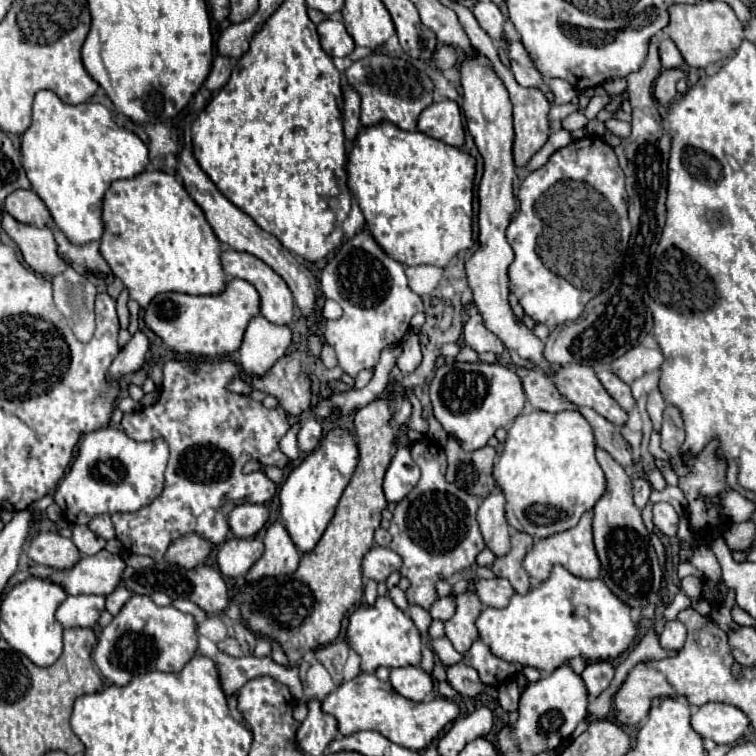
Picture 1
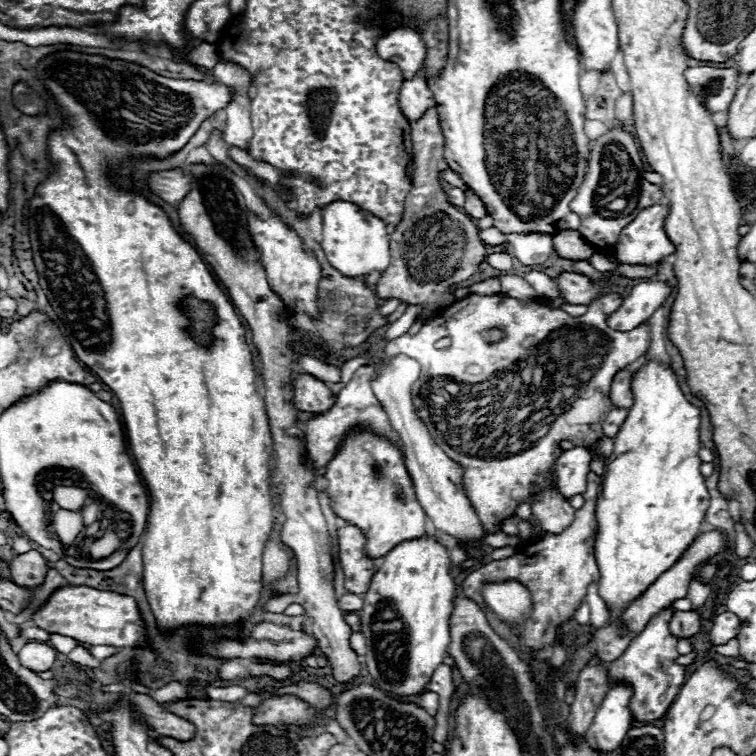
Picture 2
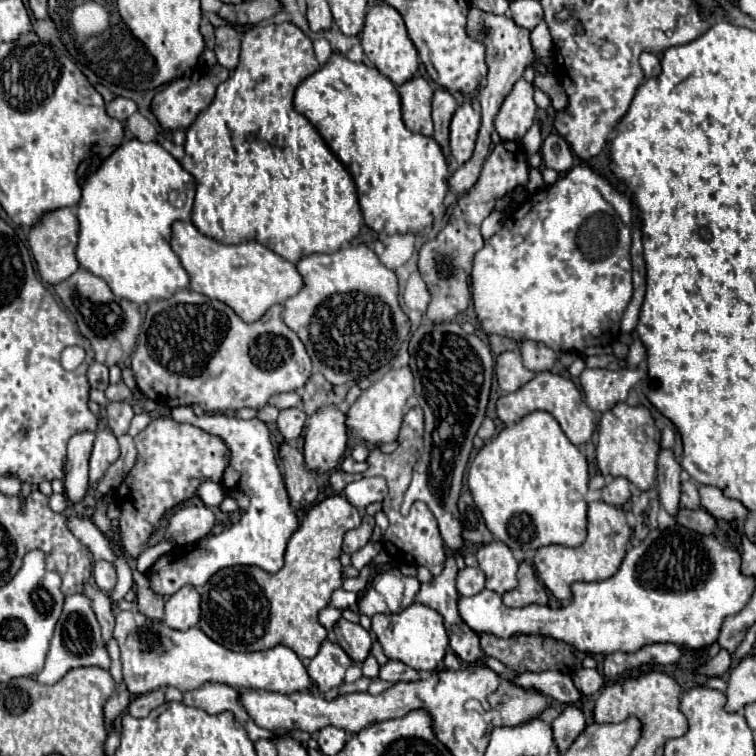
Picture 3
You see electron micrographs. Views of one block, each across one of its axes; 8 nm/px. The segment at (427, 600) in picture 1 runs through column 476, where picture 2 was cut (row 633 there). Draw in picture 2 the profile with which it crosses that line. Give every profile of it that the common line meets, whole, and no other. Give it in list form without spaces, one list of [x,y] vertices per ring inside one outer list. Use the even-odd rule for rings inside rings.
[[[594,472],[588,474],[588,488],[584,492],[584,506],[580,510],[576,510],[576,518],[574,522],[562,532],[562,534],[550,534],[546,532],[540,540],[536,540],[538,544],[526,546],[522,548],[520,554],[508,556],[504,560],[494,560],[484,564],[482,568],[474,570],[472,574],[466,576],[466,580],[462,582],[462,590],[464,596],[468,596],[470,600],[478,602],[480,608],[486,612],[486,618],[490,622],[490,626],[494,628],[496,634],[500,636],[510,636],[510,642],[516,642],[516,638],[510,634],[510,630],[496,618],[496,614],[484,604],[480,588],[484,582],[502,582],[502,580],[518,580],[520,584],[524,584],[530,594],[532,594],[532,604],[534,604],[534,612],[532,616],[526,620],[526,624],[522,626],[522,642],[518,644],[522,656],[528,656],[530,650],[544,650],[554,642],[554,632],[558,626],[564,626],[570,616],[576,612],[576,608],[580,606],[580,602],[584,600],[586,588],[590,582],[598,582],[600,578],[600,570],[594,558],[594,534],[596,534],[596,498],[598,498],[598,490],[600,490],[602,478],[596,476]]]

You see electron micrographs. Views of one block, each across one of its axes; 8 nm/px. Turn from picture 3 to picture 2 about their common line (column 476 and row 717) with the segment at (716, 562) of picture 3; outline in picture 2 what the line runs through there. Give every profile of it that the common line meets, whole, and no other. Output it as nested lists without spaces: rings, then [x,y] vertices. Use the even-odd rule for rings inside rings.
[[[616,682],[608,688],[604,700],[600,702],[594,722],[586,732],[588,744],[598,750],[616,750],[626,732],[632,728],[632,712],[630,698],[634,690],[626,682]]]

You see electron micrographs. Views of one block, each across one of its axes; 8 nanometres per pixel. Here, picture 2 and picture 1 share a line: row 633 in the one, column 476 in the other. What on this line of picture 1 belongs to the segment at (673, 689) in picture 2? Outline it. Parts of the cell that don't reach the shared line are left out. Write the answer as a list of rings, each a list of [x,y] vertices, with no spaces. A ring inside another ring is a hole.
[[[482,640],[474,642],[474,646],[464,656],[464,664],[476,668],[482,682],[490,686],[500,686],[506,682],[506,678],[512,678],[516,674],[516,666],[496,658]]]

